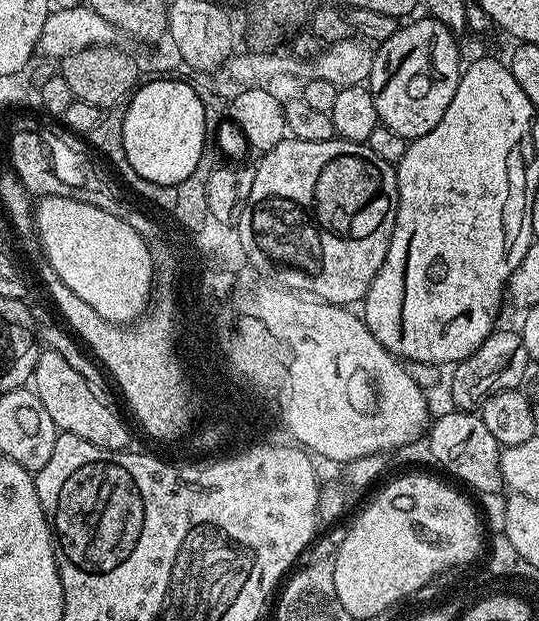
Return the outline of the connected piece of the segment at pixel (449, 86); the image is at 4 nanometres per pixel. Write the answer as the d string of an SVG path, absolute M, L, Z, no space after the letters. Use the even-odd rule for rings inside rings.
M422 16L418 22L408 22L397 29L391 40L376 47L367 85L373 93L380 125L412 140L427 136L443 120L443 112L447 112L447 104L451 104L451 96L459 88L463 61L457 51L458 35L439 20Z

